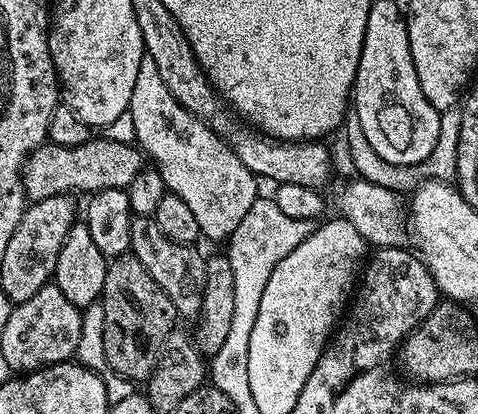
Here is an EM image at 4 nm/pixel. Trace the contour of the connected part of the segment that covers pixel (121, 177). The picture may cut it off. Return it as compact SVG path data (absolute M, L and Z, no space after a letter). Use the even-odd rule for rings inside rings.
M94 135L89 141L80 143L80 147L41 145L22 166L22 186L30 201L78 193L93 195L105 189L127 190L143 168L144 154L141 149L128 142L112 142L103 135Z

